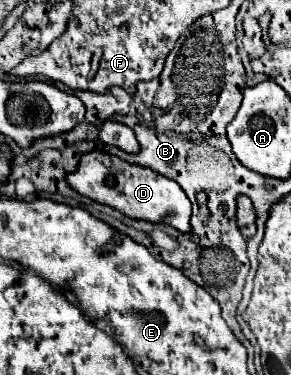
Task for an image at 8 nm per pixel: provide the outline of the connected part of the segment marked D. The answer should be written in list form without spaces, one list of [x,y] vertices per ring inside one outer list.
[[[94,150],[82,156],[78,170],[66,176],[66,182],[70,184],[72,190],[78,194],[106,204],[124,216],[132,220],[146,220],[152,224],[168,224],[174,226],[180,232],[190,232],[190,200],[184,194],[184,190],[170,178],[138,166],[138,164],[128,164],[116,156],[110,156],[106,152]]]

